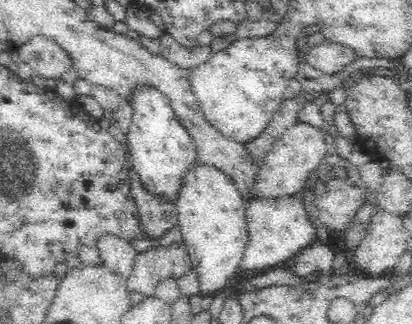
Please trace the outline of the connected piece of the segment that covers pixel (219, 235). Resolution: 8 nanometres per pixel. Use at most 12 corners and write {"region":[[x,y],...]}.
{"region":[[196,159],[174,195],[201,292],[235,275],[246,201]]}

